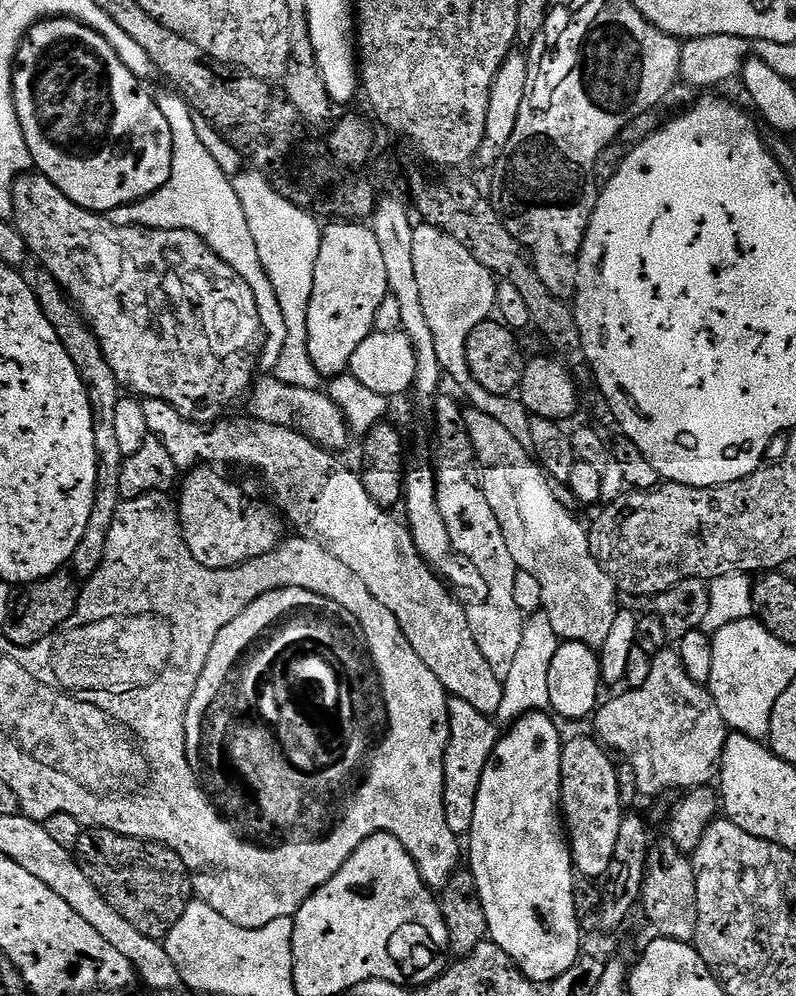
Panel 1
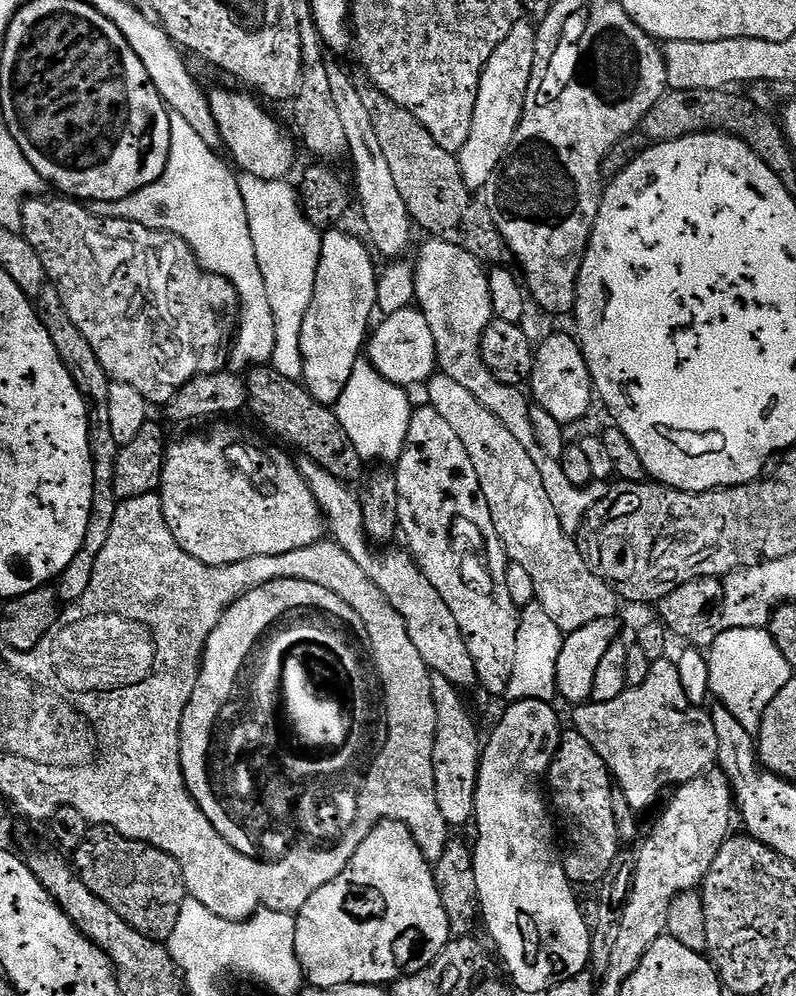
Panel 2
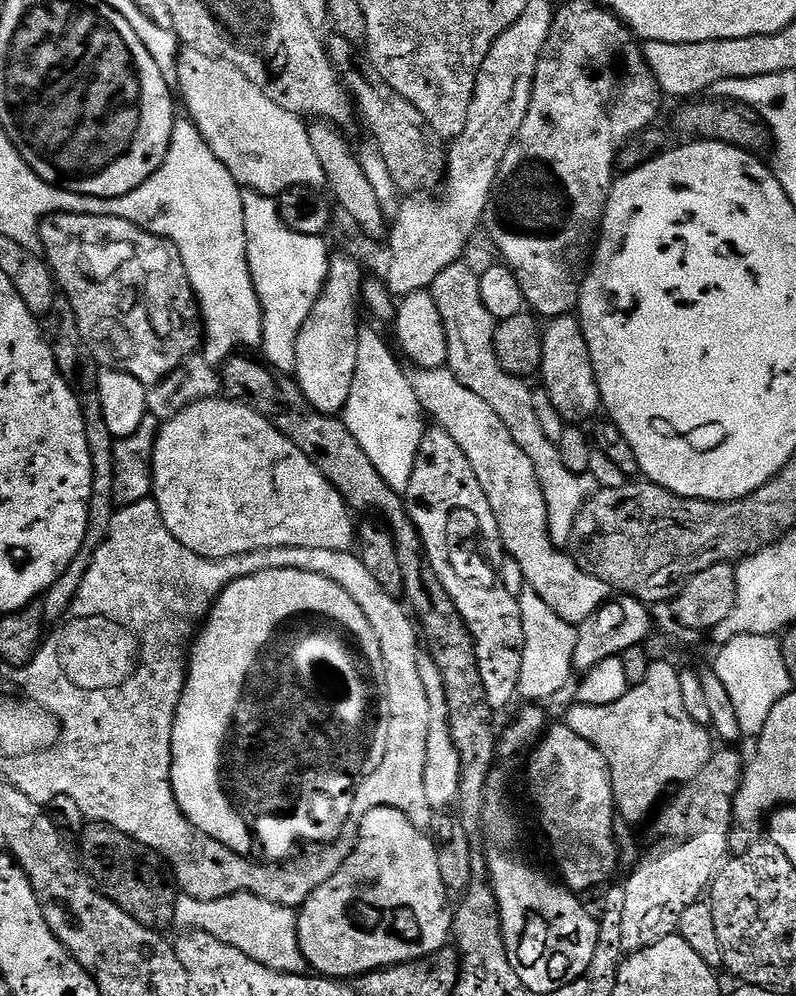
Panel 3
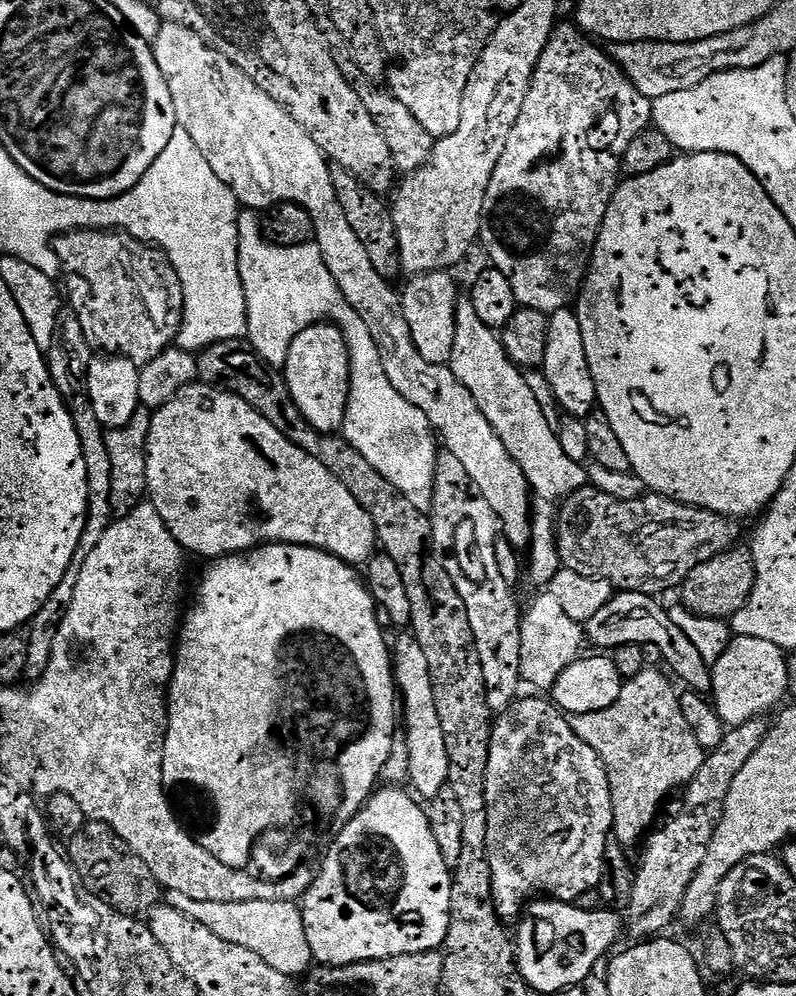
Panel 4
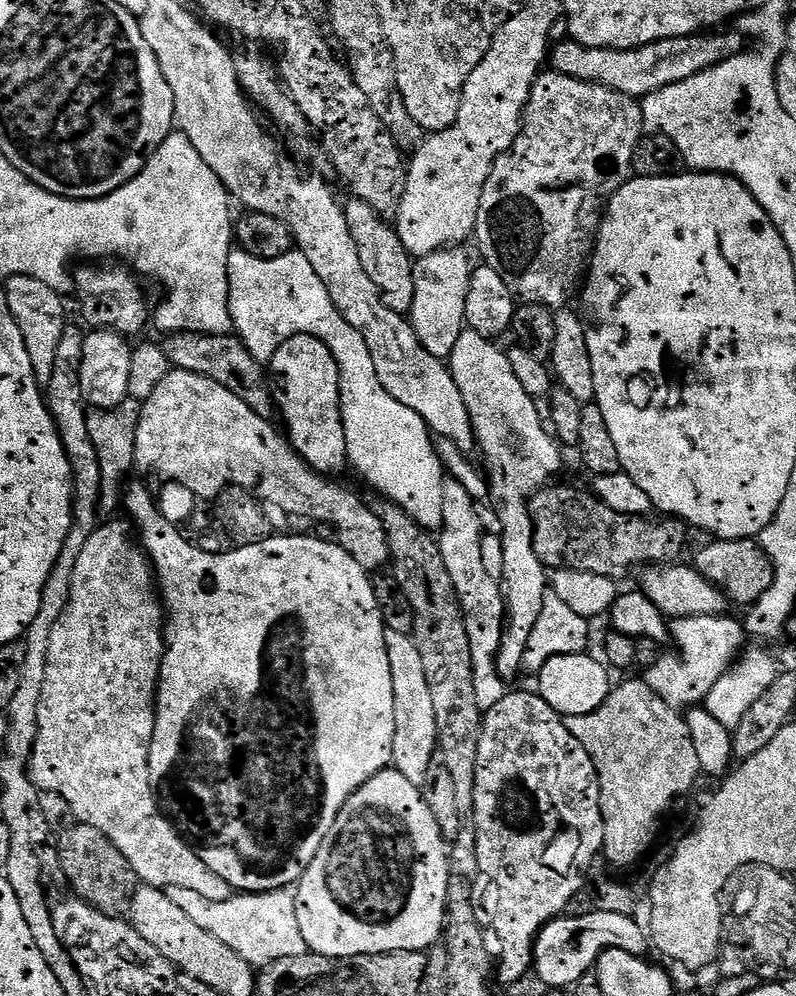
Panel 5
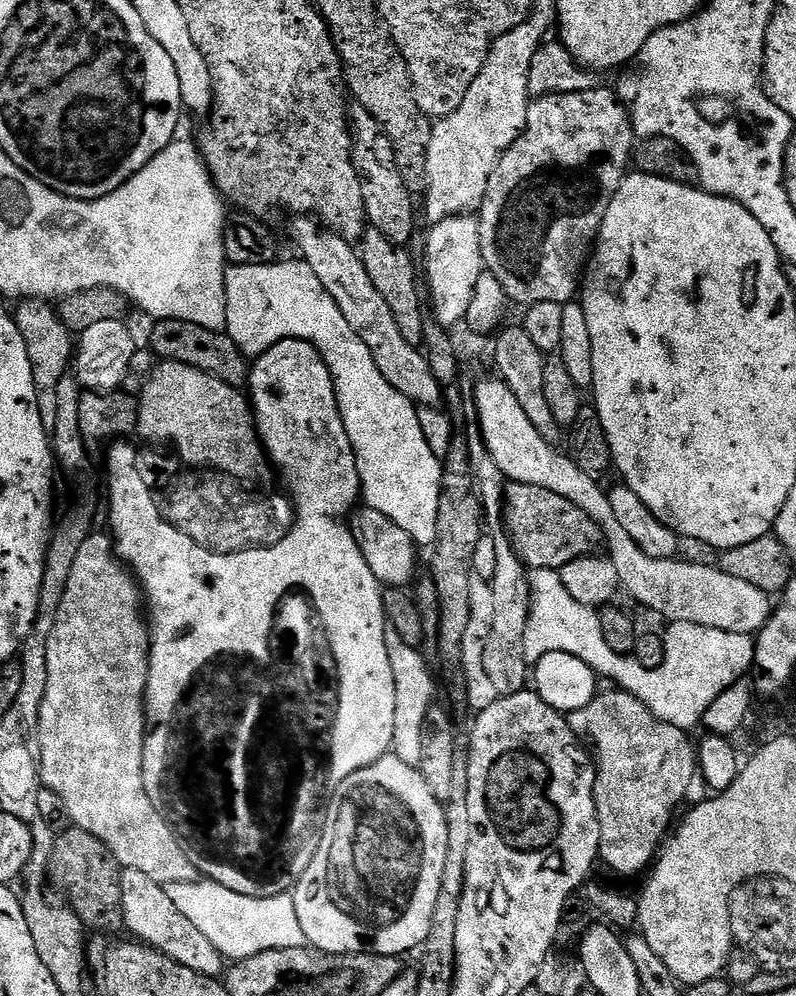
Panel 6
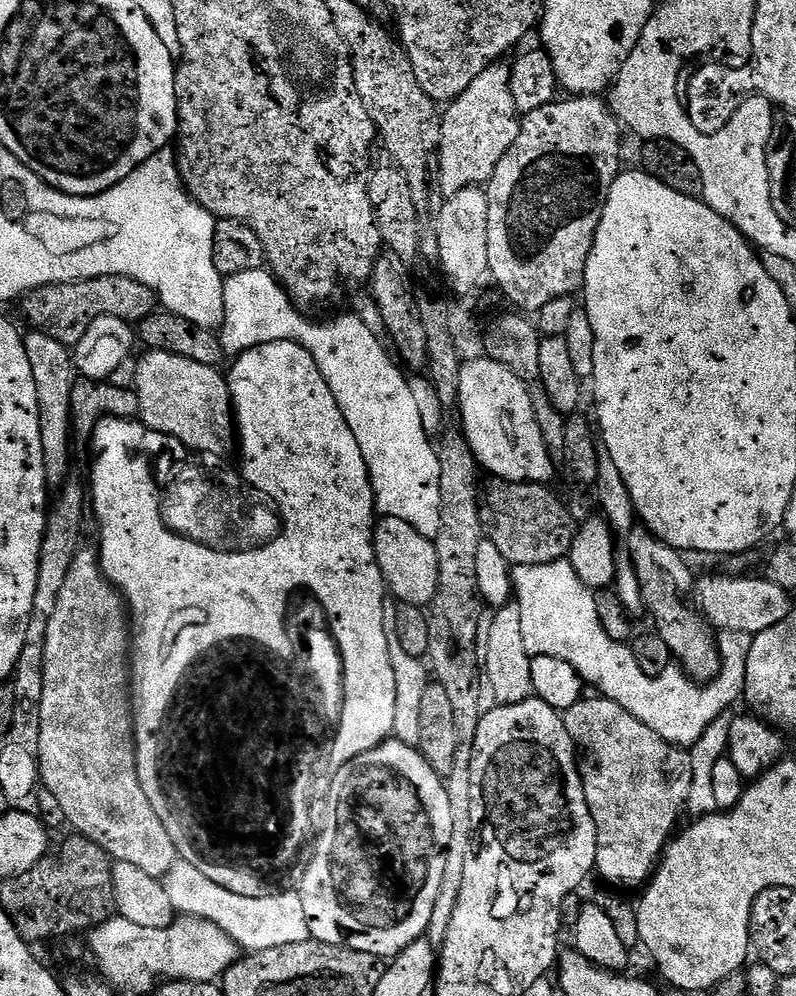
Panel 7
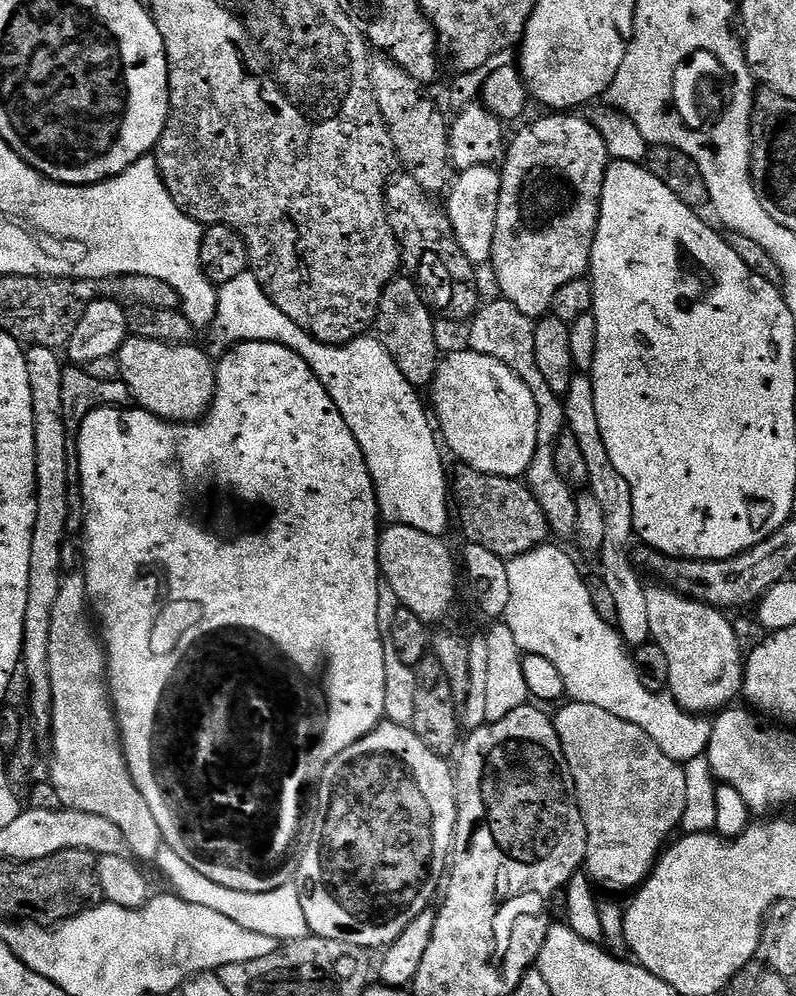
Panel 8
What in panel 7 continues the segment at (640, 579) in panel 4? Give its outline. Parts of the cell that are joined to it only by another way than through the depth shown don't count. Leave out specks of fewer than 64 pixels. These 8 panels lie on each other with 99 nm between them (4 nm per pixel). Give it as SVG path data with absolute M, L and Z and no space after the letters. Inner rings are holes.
M496 480L480 496L480 521L485 537L498 546L508 565L538 566L555 560L563 560L574 542L577 521L572 521L572 512L552 493L551 487L543 484L513 484L511 480Z

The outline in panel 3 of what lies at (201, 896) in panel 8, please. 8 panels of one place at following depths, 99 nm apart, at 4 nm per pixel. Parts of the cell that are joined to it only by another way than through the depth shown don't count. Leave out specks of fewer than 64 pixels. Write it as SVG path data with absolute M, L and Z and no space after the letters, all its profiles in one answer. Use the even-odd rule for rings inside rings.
M239 892L221 900L196 900L183 894L176 897L175 923L181 924L181 929L210 934L279 972L305 971L304 955L298 942L297 919L293 909L266 902L266 898L251 896L248 892Z

